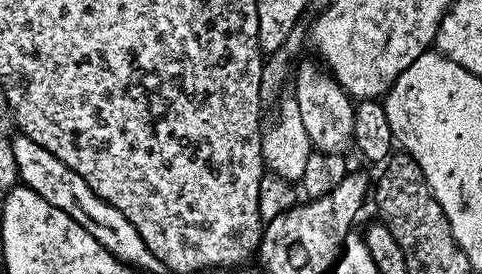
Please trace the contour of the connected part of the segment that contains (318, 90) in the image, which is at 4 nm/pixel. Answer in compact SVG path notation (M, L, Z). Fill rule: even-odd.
M303 65L300 69L298 66L293 75L293 102L301 111L302 122L312 146L321 153L343 155L346 154L346 149L350 150L353 145L356 102L335 82L330 73L319 69L314 69L311 65Z

